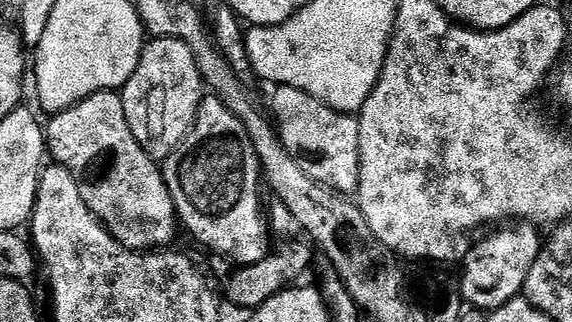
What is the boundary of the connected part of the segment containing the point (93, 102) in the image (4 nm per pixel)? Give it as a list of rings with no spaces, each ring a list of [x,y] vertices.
[[[117,91],[97,92],[84,98],[76,106],[63,112],[53,113],[49,117],[50,125],[45,125],[46,146],[53,163],[61,164],[76,178],[76,186],[80,190],[80,198],[84,198],[84,206],[92,210],[92,214],[118,239],[125,248],[135,250],[162,250],[174,240],[174,231],[179,231],[180,221],[174,211],[172,194],[168,194],[168,186],[162,177],[159,161],[149,156],[136,142],[136,134],[128,126],[128,118],[124,118],[124,102]]]

